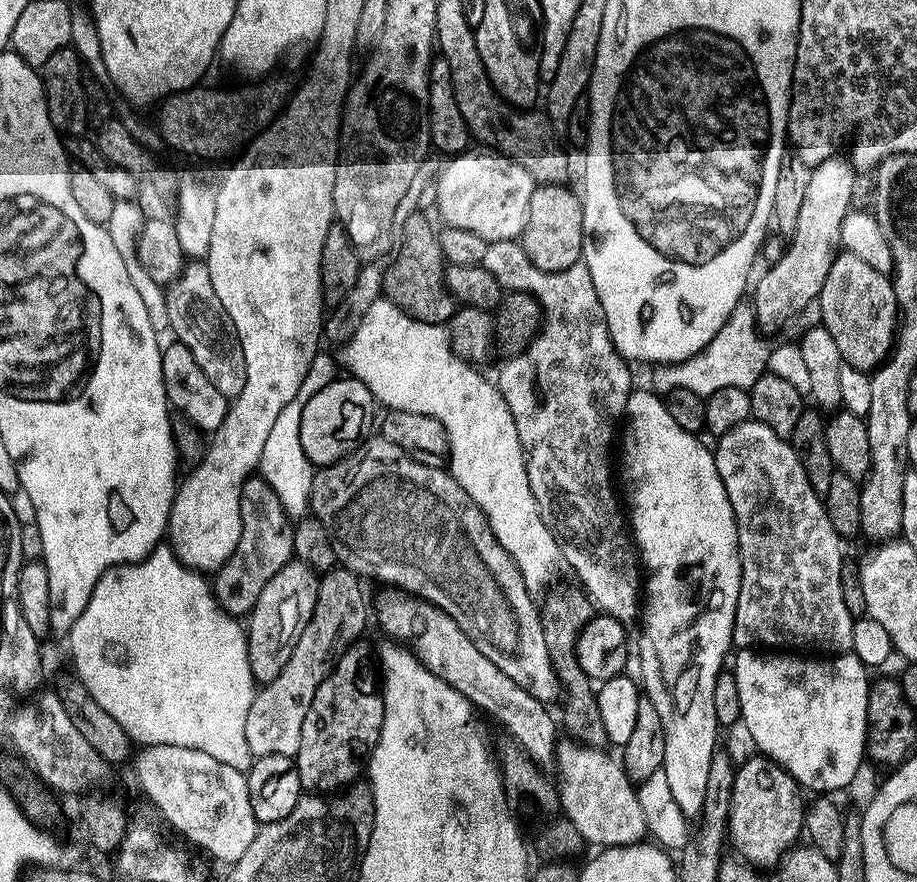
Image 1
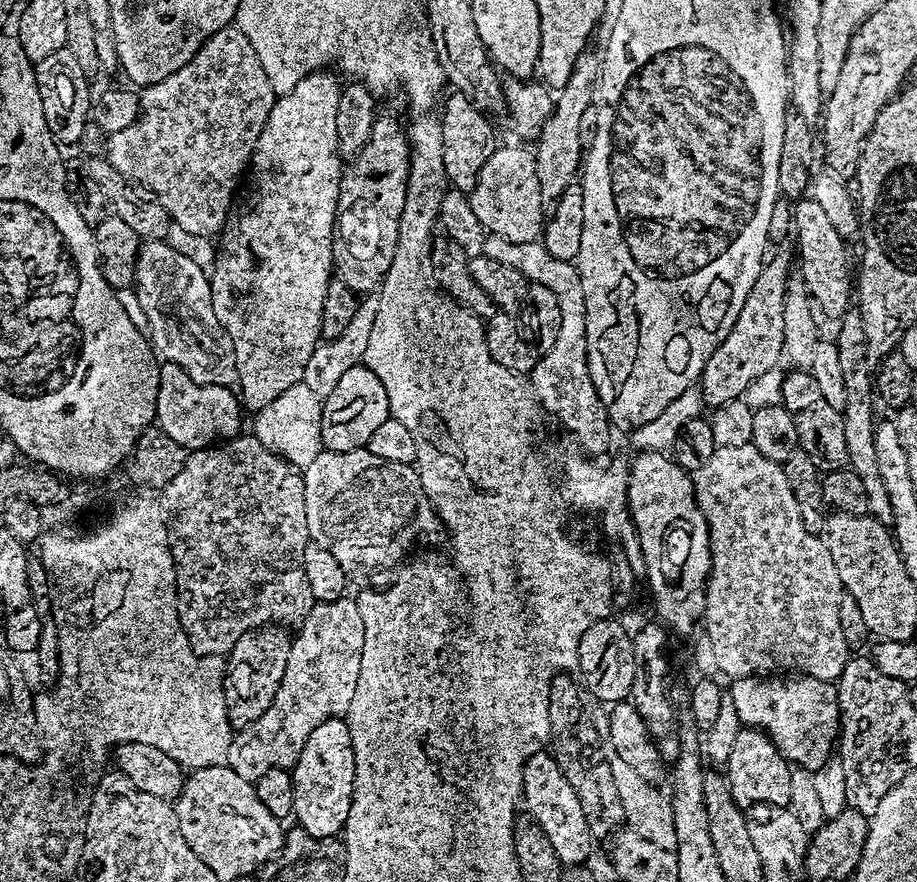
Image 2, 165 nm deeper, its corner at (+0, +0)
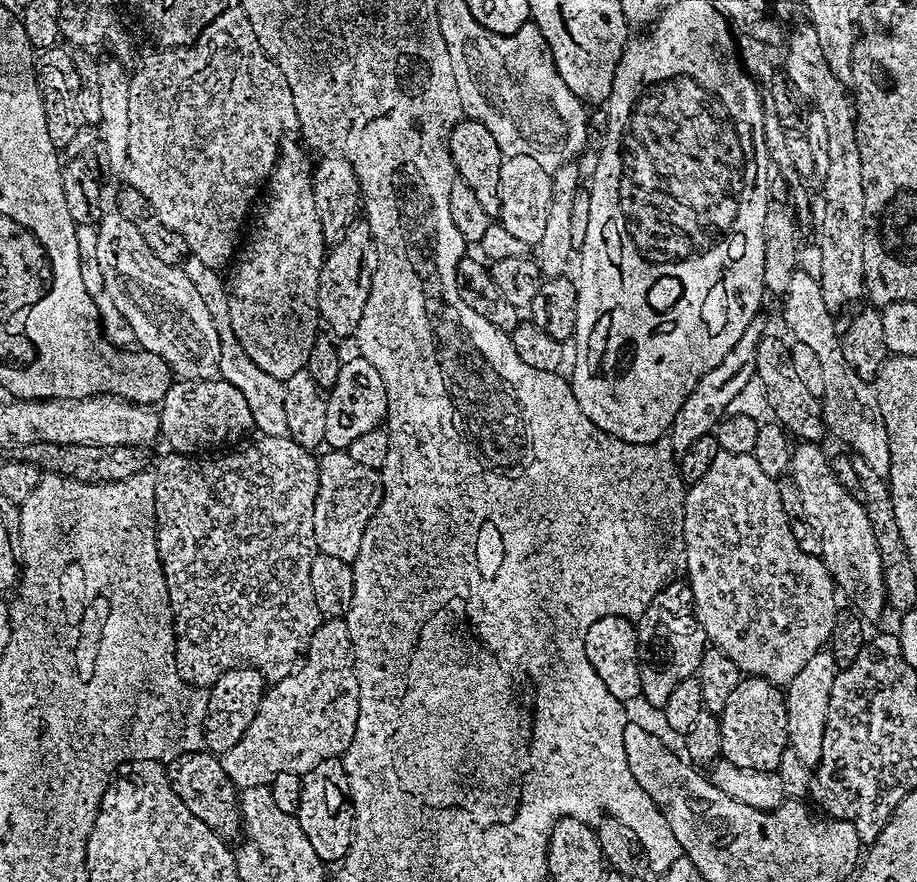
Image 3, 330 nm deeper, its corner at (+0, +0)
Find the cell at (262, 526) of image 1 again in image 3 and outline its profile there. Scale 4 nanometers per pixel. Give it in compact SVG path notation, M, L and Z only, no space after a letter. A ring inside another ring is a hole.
M257 435L255 439L253 444L248 444L237 452L185 454L169 451L168 456L160 460L160 472L155 473L156 549L168 578L168 606L172 609L176 633L176 668L185 682L201 690L207 689L219 676L226 674L226 670L241 666L257 668L268 682L286 678L296 671L310 646L310 638L314 638L322 623L318 602L314 602L314 590L310 587L310 562L314 562L318 551L314 538L314 502L320 489L317 457L309 449L298 446L298 442L294 442L289 435Z

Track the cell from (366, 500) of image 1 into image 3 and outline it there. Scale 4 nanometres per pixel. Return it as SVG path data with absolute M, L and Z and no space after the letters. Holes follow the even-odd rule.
M328 450L325 456L319 457L320 473L318 474L318 494L314 502L314 538L319 551L331 554L334 558L342 558L349 562L356 560L362 546L362 534L368 529L372 517L380 509L384 501L384 482L381 473L370 466L362 466L354 462L346 450Z

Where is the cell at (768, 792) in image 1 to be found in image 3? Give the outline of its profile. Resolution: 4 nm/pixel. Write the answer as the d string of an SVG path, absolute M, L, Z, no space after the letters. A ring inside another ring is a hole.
M748 676L741 679L740 684L734 686L734 694L730 694L726 706L718 715L722 726L722 750L720 755L723 759L734 762L734 766L742 766L750 770L777 771L782 759L782 752L790 746L784 692L777 685L768 680L763 680L761 676Z

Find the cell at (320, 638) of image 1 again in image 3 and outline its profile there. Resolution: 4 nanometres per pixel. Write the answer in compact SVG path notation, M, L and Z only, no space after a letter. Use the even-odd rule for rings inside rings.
M328 618L310 638L310 646L302 657L302 663L286 678L275 681L265 691L254 722L246 734L222 756L224 769L237 789L243 790L271 785L278 774L298 774L314 770L318 762L343 757L344 751L354 742L354 730L358 726L358 678L356 660L352 657L352 643L348 621L344 618Z

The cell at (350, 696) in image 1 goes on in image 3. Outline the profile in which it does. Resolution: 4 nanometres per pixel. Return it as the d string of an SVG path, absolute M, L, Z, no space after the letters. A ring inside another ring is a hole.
M337 758L318 762L318 766L304 773L302 779L302 802L295 814L296 821L302 826L302 834L310 838L310 846L314 846L314 854L319 860L343 861L352 845L352 827L356 821L352 816L352 795L344 761Z

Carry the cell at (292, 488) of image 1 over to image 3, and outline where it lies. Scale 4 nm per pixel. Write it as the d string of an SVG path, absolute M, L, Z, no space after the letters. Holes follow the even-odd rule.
M189 255L182 267L184 273L190 278L190 282L194 282L194 290L198 290L198 294L201 296L203 304L206 305L206 310L210 310L210 314L214 318L214 326L218 330L218 342L220 343L219 379L230 382L230 386L238 386L238 390L242 390L246 402L250 402L252 422L259 435L288 435L284 381L266 374L266 370L257 366L250 358L250 354L246 354L246 350L242 350L242 346L236 340L234 326L230 322L230 302L228 301L228 284L225 277L223 280L217 269L206 266L206 262L202 262L202 258L194 255Z

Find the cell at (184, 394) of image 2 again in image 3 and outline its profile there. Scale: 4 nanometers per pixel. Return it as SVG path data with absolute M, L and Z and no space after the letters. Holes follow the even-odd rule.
M219 378L211 380L177 379L164 392L164 398L158 408L160 414L160 436L169 445L171 451L196 454L201 450L216 450L227 440L236 440L254 425L250 414L250 402L238 386Z

